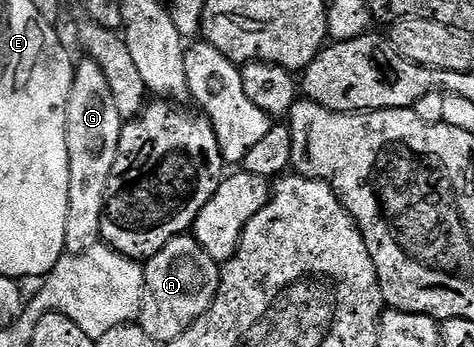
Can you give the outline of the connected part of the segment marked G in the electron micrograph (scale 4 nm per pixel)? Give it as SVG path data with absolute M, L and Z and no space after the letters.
M87 59L76 65L74 83L70 87L70 99L66 103L66 147L70 163L70 191L68 192L68 222L64 248L70 253L84 253L90 247L101 244L100 224L106 212L106 198L110 193L110 182L114 174L112 168L116 156L120 154L120 130L122 118L114 104L114 95L110 95L110 83L98 67L98 63Z

